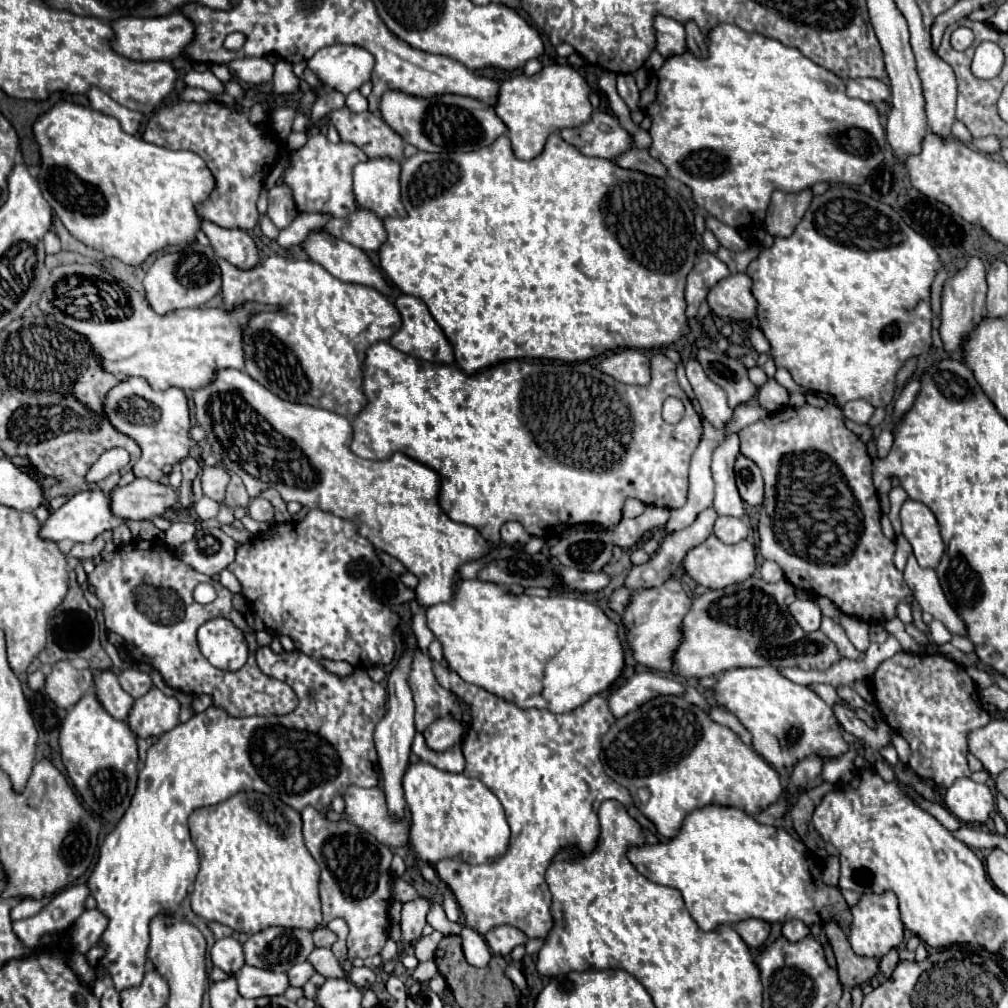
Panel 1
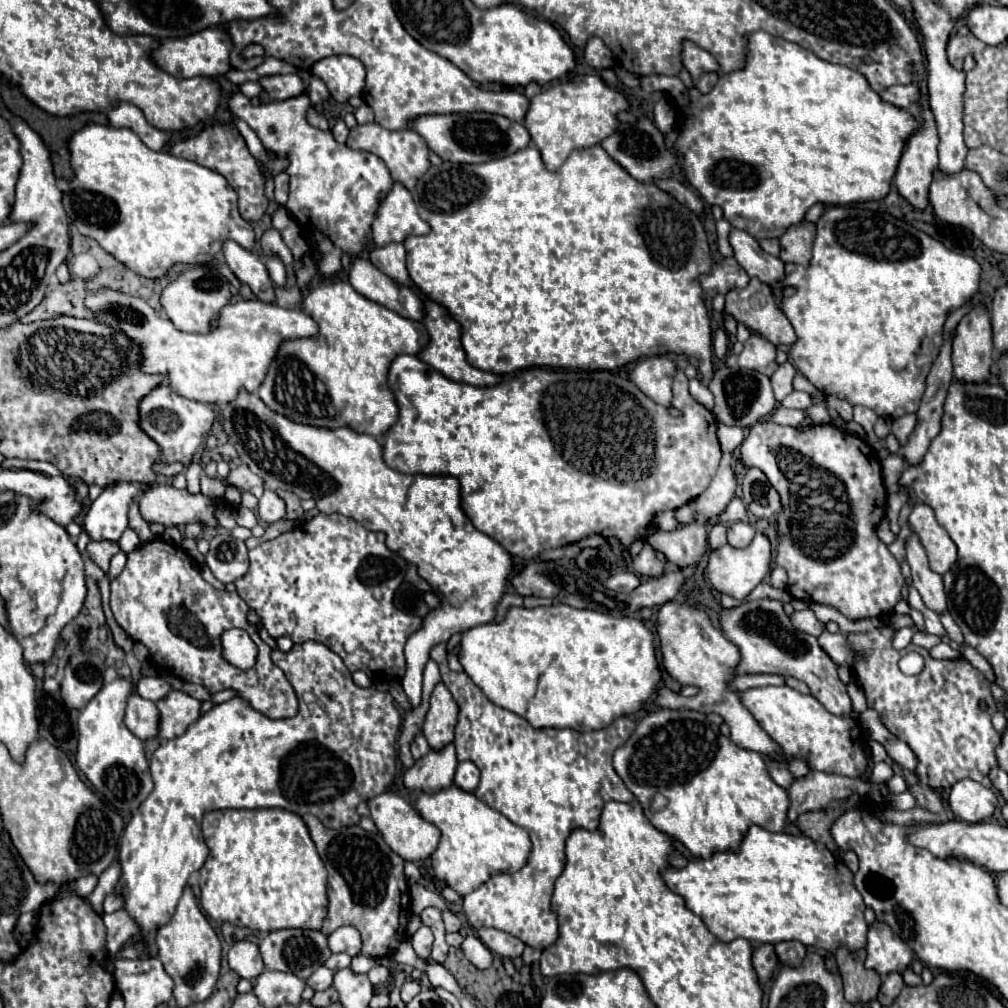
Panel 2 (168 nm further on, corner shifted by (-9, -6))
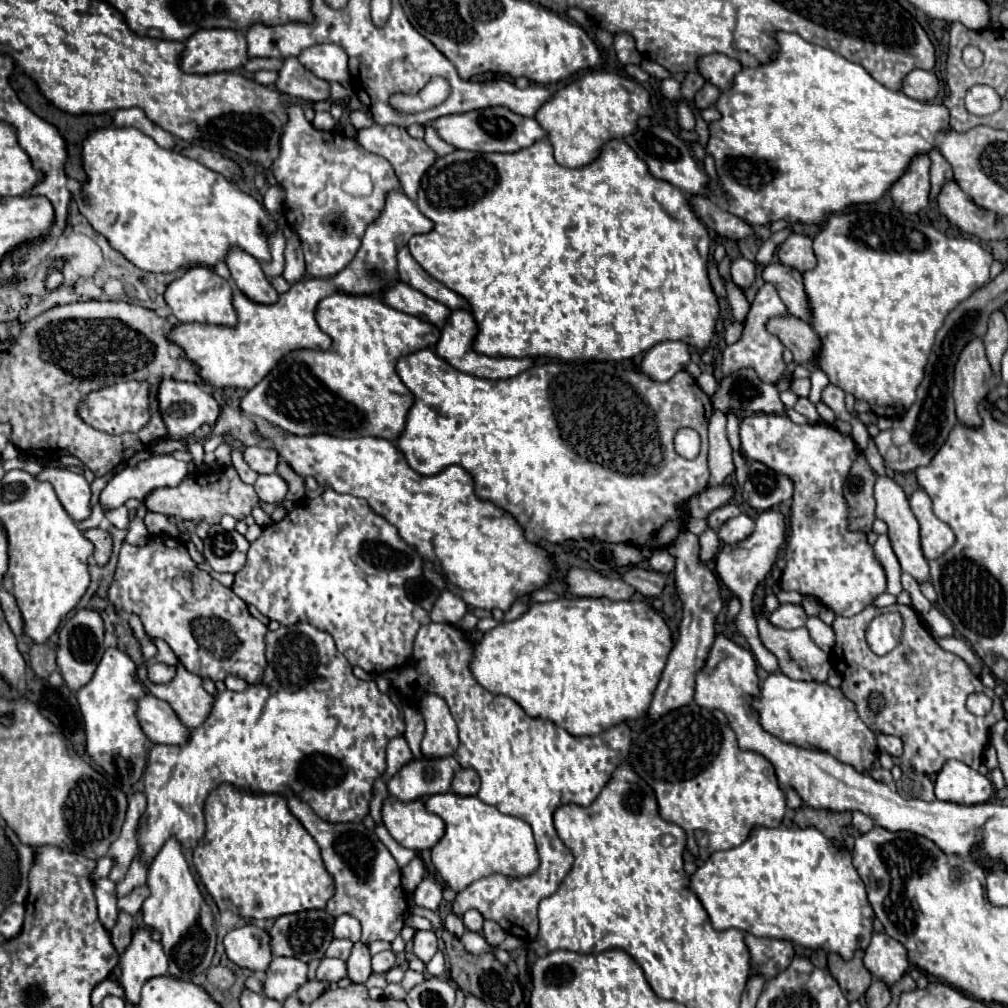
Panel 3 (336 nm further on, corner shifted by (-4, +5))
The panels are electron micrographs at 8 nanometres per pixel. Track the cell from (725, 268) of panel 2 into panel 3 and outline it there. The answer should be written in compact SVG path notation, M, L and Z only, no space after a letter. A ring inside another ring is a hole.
M735 258L733 262L731 262L731 278L733 278L733 282L739 286L739 288L743 288L743 290L747 290L753 282L755 282L755 262L749 262L749 260L745 260L745 258Z

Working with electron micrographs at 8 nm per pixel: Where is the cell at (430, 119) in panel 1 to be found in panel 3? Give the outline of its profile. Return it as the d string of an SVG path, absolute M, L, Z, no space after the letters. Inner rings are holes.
M505 106L439 116L437 120L431 122L431 126L447 144L459 150L475 150L475 152L517 152L521 148L531 146L537 140L547 138L547 132L537 124L537 120L519 116Z

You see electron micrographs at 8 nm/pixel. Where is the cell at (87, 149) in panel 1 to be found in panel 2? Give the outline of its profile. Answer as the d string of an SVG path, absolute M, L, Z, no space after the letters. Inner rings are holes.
M86 125L70 137L70 163L76 177L70 181L70 191L64 193L64 207L82 235L92 237L104 251L114 255L134 273L158 279L176 263L206 265L222 251L224 241L232 239L240 247L254 251L256 235L250 221L238 213L236 191L222 175L198 163L174 157L166 151L148 149L142 139L130 129L116 129L104 125Z

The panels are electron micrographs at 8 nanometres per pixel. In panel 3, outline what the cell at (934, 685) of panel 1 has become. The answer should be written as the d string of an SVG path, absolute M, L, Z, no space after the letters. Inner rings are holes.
M893 604L889 608L875 608L869 606L863 612L851 616L851 618L835 618L833 622L833 630L837 636L835 642L835 650L831 654L831 664L833 668L839 672L839 676L843 678L841 690L843 694L855 704L857 714L861 716L861 720L873 730L873 732L883 732L883 734L895 734L903 740L903 756L901 756L901 764L913 768L919 774L927 774L929 778L937 776L943 768L943 764L951 758L965 762L971 768L979 768L981 758L983 758L983 750L989 744L989 728L1003 718L1003 706L1001 706L1001 698L987 686L981 684L981 680L973 674L973 670L969 668L969 664L959 658L957 654L945 652L935 640L933 636L925 630L919 614L911 608L911 606L901 606L901 604ZM881 612L899 612L905 620L905 628L903 628L903 636L899 646L885 654L885 656L877 656L873 654L873 650L869 648L867 640L865 640L865 628L869 626L869 622L881 614ZM973 692L985 692L987 696L991 696L993 700L993 710L985 716L975 716L965 708L965 700L969 694ZM871 694L881 694L883 696L883 706L879 712L873 712L869 708L869 696Z

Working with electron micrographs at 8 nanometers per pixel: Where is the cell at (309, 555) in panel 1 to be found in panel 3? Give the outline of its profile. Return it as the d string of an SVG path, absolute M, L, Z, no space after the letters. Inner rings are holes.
M325 490L321 496L317 496L313 500L307 500L307 504L297 506L293 512L287 512L287 516L281 522L275 522L275 524L263 528L261 536L255 542L251 542L251 548L249 548L249 554L247 554L247 564L243 566L243 570L239 570L235 574L233 592L241 600L245 600L247 604L253 604L263 616L267 616L269 620L277 620L283 626L293 626L297 622L311 622L315 628L319 628L323 632L329 632L333 636L333 640L337 644L337 650L341 654L347 654L349 650L353 650L353 666L361 666L365 672L379 676L385 670L391 670L395 666L401 666L401 664L409 662L417 630L421 628L423 620L431 622L429 614L419 604L411 602L407 598L407 594L405 594L405 580L407 578L415 578L415 576L421 574L421 556L419 556L417 550L415 550L415 556L413 556L413 550L415 548L409 546L399 536L397 528L393 524L389 524L383 516L377 516L369 508L369 504L365 500L361 500L361 498L357 498L353 494L337 494L335 490Z

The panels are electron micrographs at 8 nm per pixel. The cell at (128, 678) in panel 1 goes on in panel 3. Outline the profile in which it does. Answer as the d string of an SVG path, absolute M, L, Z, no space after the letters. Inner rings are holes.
M159 662L149 664L149 680L153 684L167 684L173 676L175 676L175 666L159 664Z

